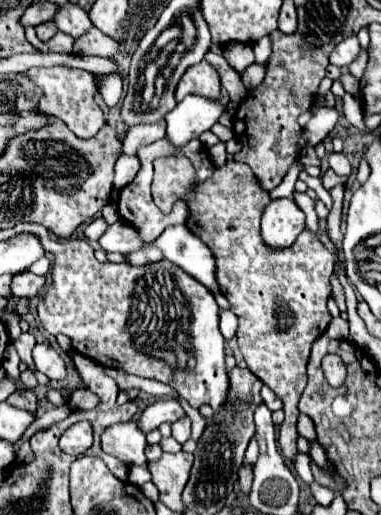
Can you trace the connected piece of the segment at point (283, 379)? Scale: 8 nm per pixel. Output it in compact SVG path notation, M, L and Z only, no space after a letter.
M167 156L167 158L157 158L155 164L165 164L157 178L153 180L153 198L159 208L163 208L163 200L175 202L175 200L185 200L189 204L189 218L187 218L187 228L199 236L215 256L215 278L219 282L219 288L223 296L229 300L229 310L237 316L239 328L237 328L237 344L239 350L247 362L247 368L263 382L267 384L283 402L283 412L285 420L279 428L279 446L281 454L295 462L297 456L297 402L305 390L307 384L307 360L311 352L311 344L325 332L325 328L331 322L331 314L327 310L327 300L331 294L331 284L329 278L333 274L333 252L329 252L319 238L305 228L295 244L291 248L283 250L271 250L261 242L259 234L259 220L261 212L265 206L271 202L269 192L265 192L253 172L249 170L247 164L237 164L235 160L229 160L225 166L217 168L215 174L209 180L197 182L195 170L191 162L183 156Z

